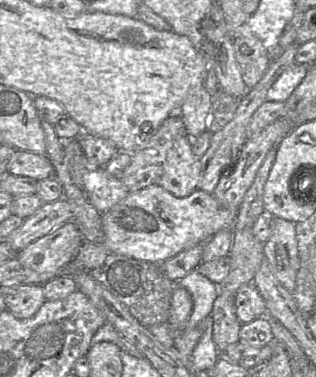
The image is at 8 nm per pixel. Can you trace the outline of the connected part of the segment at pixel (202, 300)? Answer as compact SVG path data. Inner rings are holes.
M197 269L192 270L178 281L173 281L174 286L185 288L192 296L196 305L194 314L188 319L188 328L195 329L211 314L213 303L220 292L220 287L201 275Z

